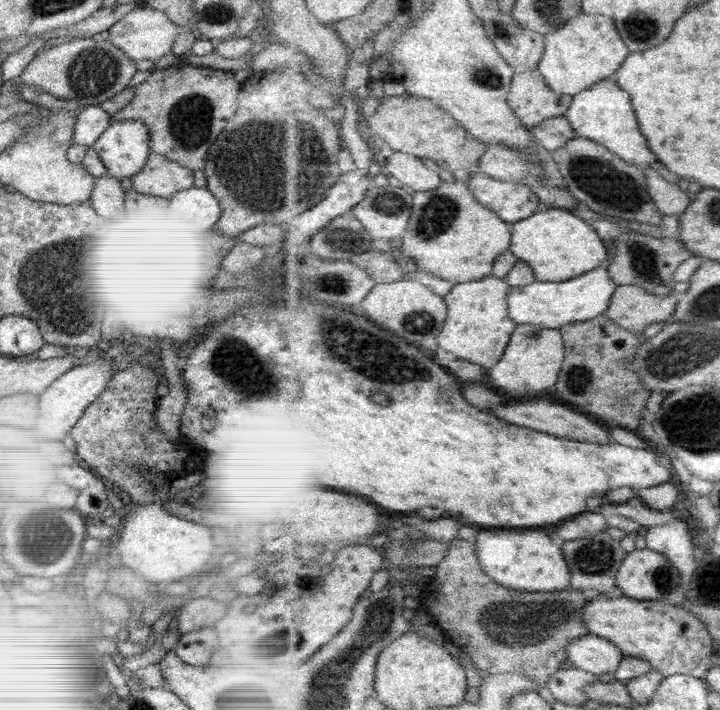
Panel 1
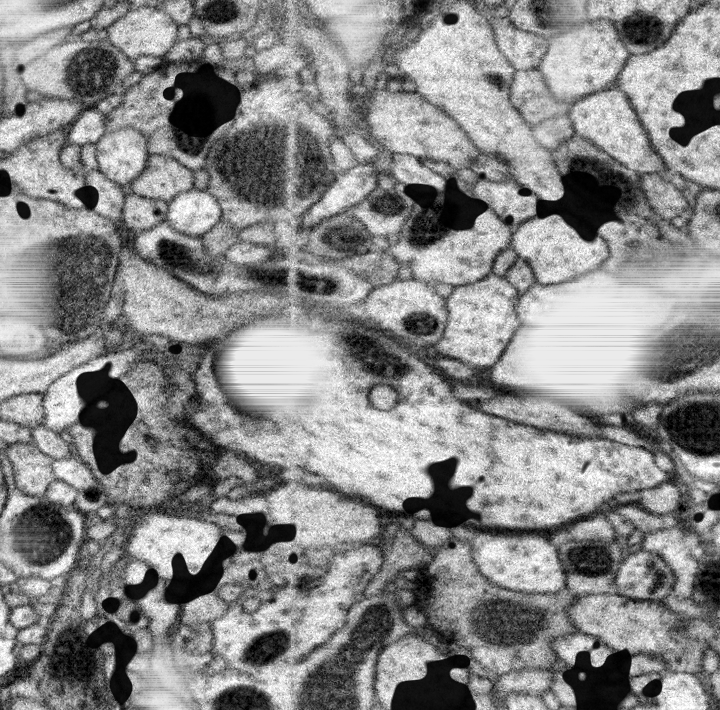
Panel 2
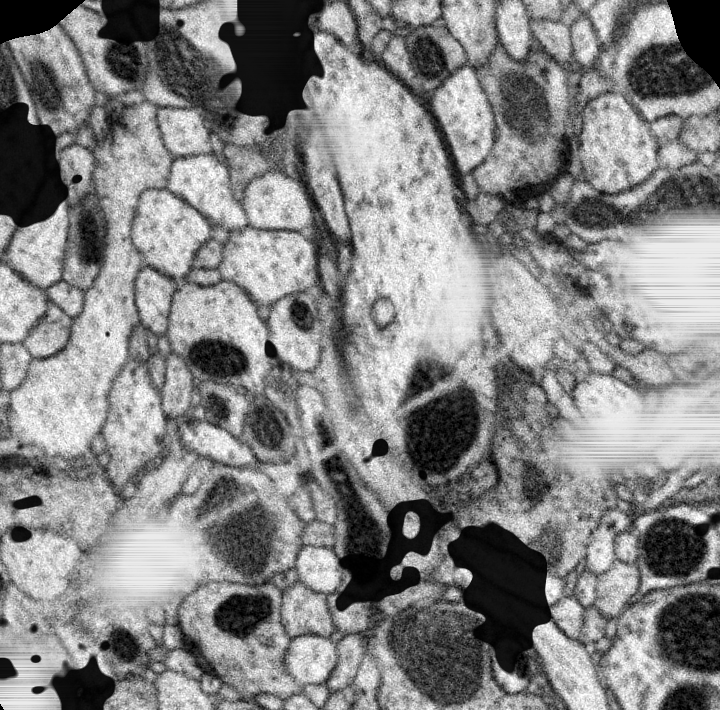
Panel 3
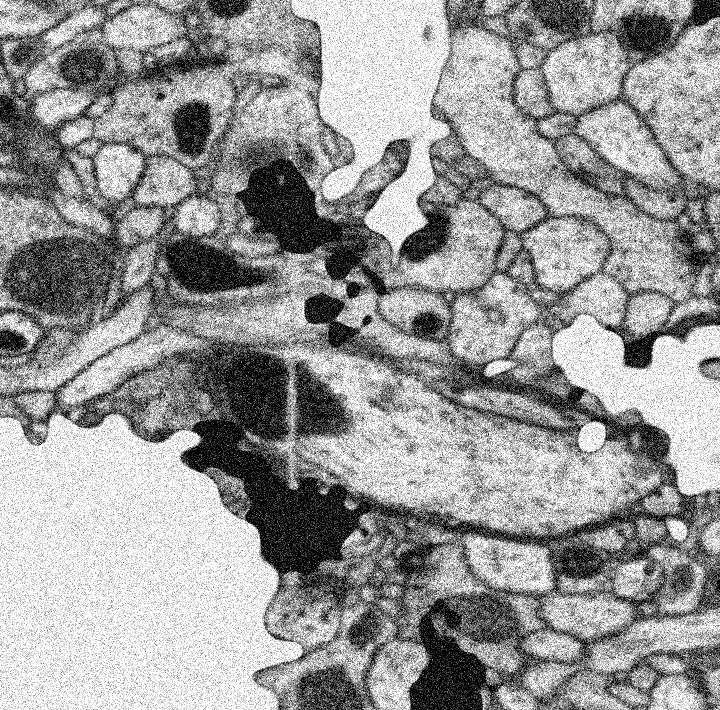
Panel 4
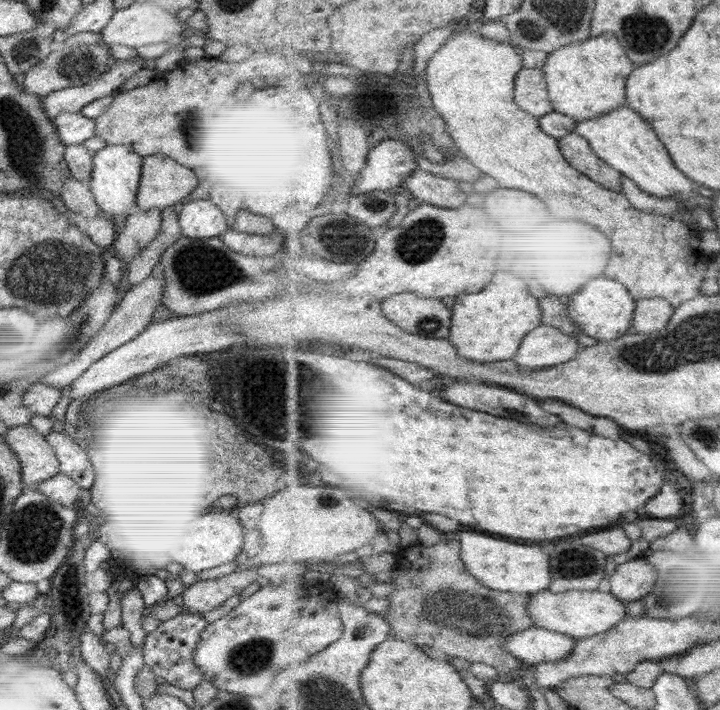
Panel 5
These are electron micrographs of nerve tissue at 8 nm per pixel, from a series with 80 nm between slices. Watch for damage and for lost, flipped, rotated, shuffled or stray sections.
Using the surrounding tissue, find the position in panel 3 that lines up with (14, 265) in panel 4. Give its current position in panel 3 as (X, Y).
(452, 700)

